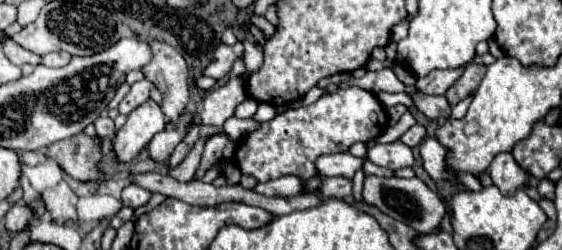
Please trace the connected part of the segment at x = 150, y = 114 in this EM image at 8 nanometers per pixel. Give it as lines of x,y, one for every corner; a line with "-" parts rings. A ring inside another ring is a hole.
148,99
144,105
136,107
128,115
124,127
114,137
114,149
118,153
118,159
120,161
134,159
156,133
164,131
164,127
166,117
156,101

